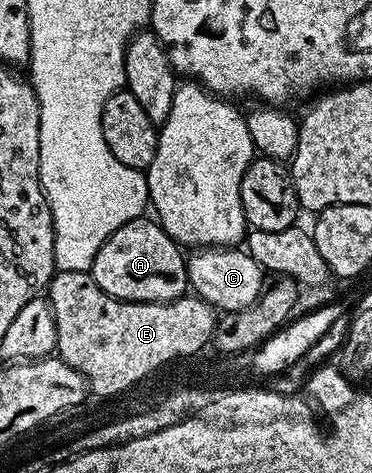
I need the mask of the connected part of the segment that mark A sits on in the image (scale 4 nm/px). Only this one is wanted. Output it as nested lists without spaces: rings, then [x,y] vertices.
[[[142,216],[118,227],[118,231],[102,243],[90,272],[102,291],[121,301],[173,301],[185,296],[189,288],[188,262],[185,254],[180,253],[183,253],[181,246],[159,221]]]

